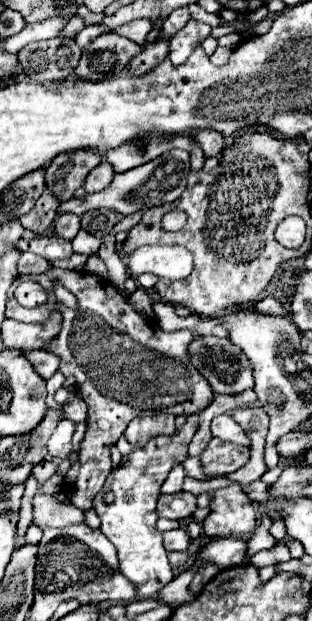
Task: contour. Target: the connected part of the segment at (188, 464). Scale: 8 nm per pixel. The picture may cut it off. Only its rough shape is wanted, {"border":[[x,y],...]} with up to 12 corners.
{"border":[[186,459],[184,469],[190,477],[204,479],[198,459]]}

